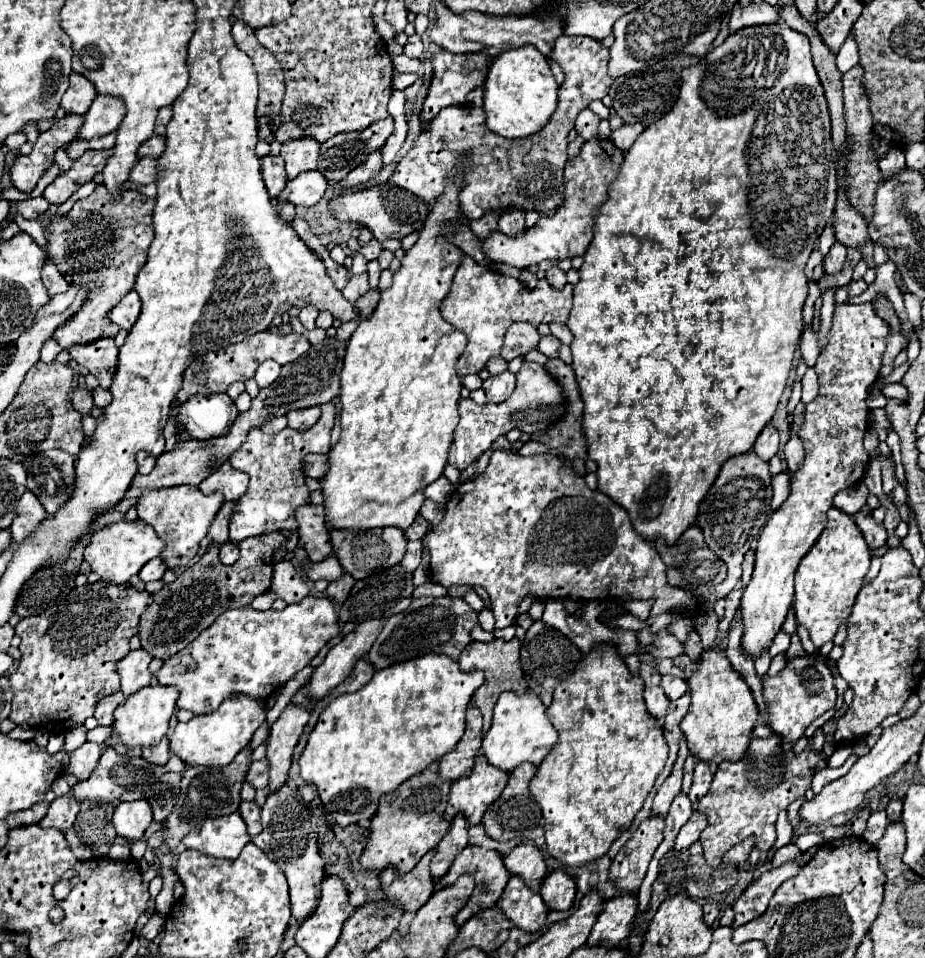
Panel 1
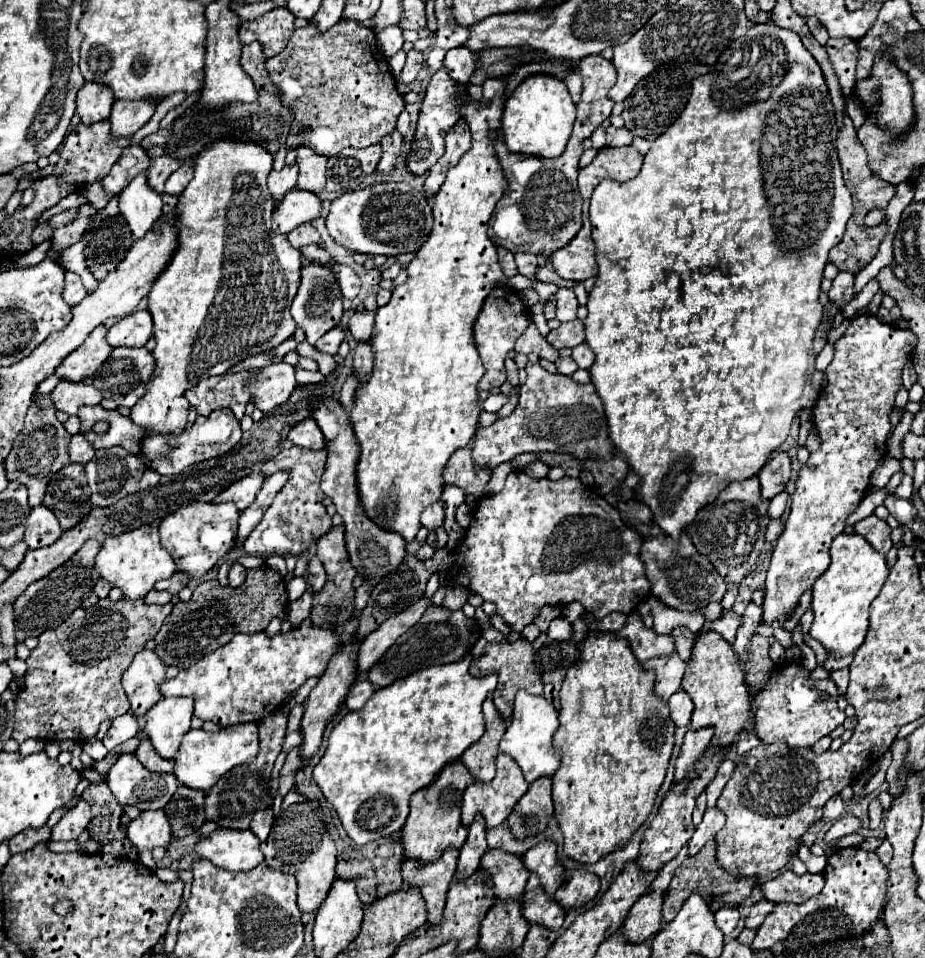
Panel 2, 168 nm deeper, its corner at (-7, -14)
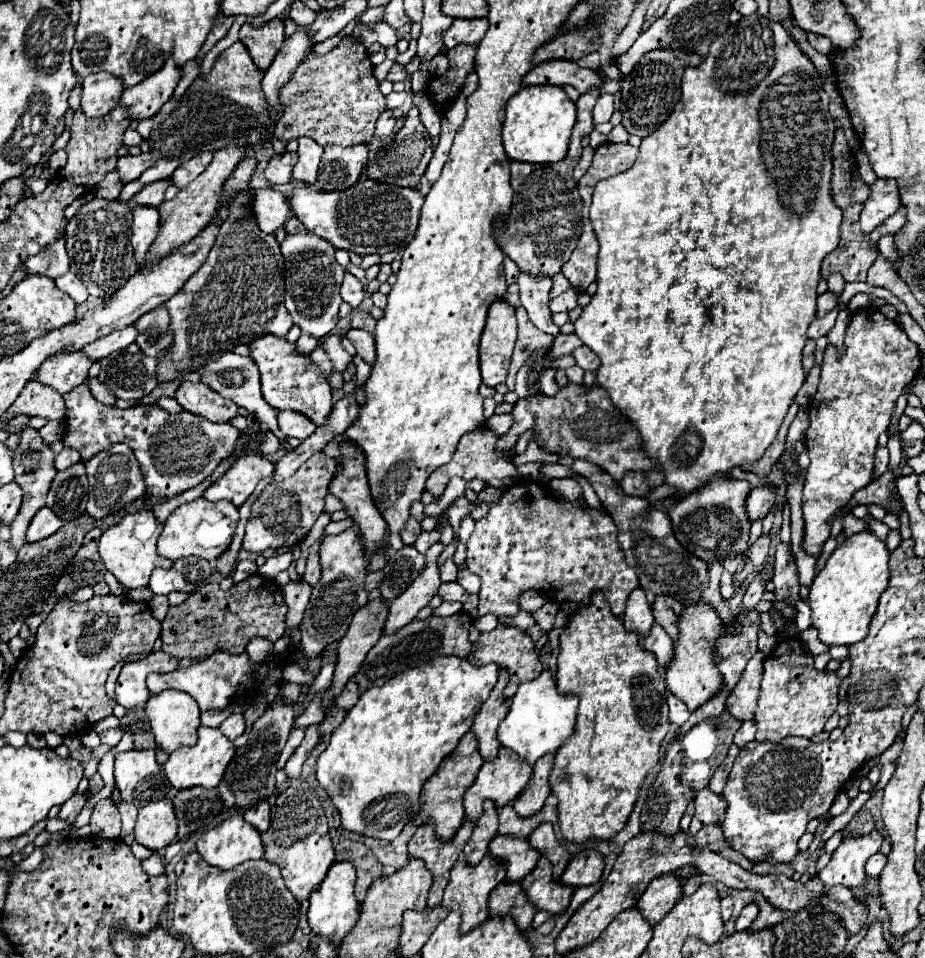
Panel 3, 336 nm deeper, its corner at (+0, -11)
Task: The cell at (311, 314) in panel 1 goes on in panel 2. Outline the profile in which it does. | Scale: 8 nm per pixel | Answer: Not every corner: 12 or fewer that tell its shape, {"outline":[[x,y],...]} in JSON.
{"outline":[[301,258],[291,304],[305,340],[315,344],[343,318],[333,272]]}

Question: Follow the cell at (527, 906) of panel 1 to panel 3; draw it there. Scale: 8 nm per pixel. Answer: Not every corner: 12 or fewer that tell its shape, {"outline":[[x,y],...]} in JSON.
{"outline":[[540,857],[520,881],[528,901],[552,915],[566,911],[572,889],[554,881]]}

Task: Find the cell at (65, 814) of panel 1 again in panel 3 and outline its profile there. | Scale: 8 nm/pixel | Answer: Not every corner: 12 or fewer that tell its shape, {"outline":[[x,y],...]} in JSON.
{"outline":[[84,795],[74,797],[60,807],[58,819],[72,823],[86,803]]}

